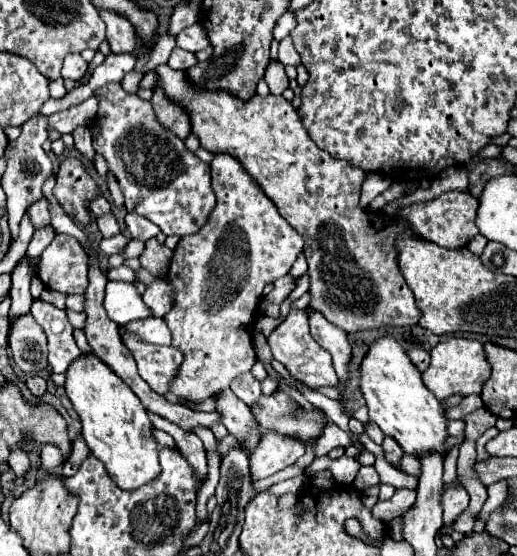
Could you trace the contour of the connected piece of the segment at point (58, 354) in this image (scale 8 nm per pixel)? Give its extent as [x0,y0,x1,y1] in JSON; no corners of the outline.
[30,299,80,373]

